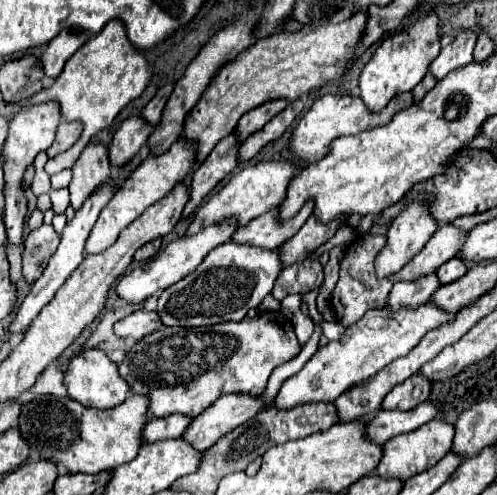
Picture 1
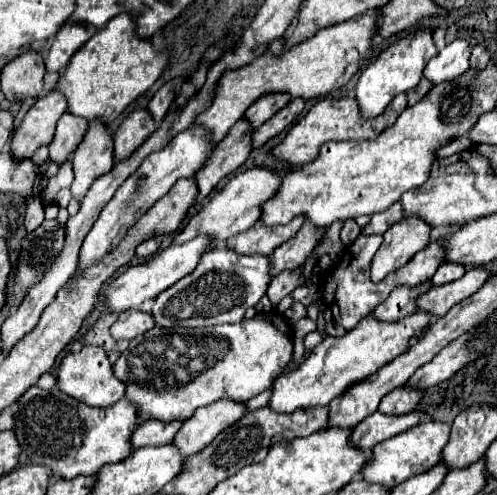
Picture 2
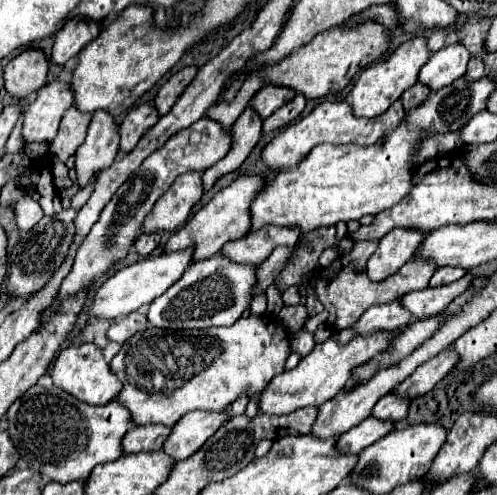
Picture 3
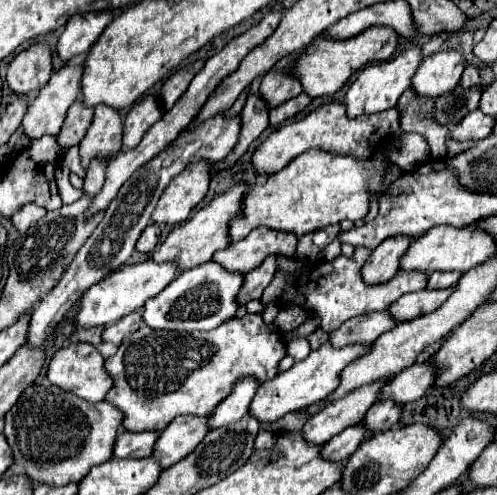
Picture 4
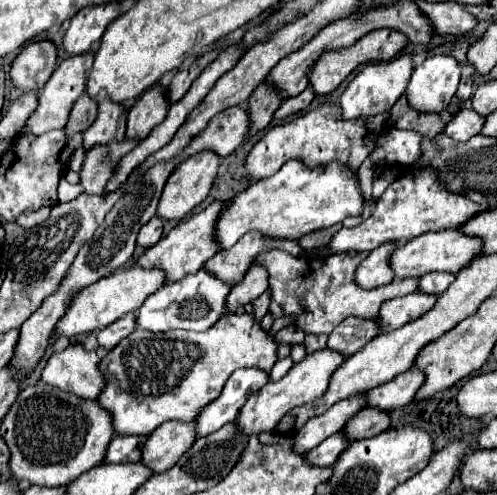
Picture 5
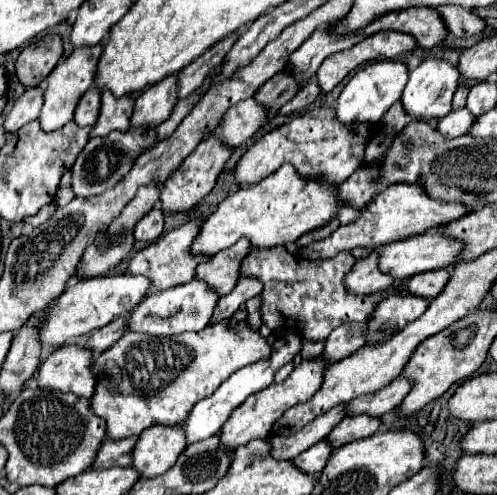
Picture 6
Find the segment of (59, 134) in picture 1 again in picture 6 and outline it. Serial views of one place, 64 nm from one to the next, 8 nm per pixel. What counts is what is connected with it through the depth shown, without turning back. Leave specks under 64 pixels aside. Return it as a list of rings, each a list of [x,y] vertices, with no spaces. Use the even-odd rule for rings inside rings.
[[[90,88],[90,90],[80,98],[72,120],[74,120],[78,126],[94,126],[94,122],[98,120],[98,112],[100,112],[100,90]]]

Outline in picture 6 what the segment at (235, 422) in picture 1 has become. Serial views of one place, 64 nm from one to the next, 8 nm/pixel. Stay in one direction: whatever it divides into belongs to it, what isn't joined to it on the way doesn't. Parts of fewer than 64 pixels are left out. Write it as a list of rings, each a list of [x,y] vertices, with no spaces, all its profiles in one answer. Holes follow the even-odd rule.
[[[152,426],[144,430],[136,442],[132,468],[136,468],[144,478],[160,476],[174,466],[184,448],[182,426]]]

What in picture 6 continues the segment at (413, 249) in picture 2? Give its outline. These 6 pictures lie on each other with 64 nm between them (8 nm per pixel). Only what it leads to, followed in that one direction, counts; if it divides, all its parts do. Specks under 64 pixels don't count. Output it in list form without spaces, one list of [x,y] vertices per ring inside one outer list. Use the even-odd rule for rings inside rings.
[[[370,252],[364,260],[358,260],[352,272],[346,274],[346,286],[354,294],[374,294],[392,286],[394,280],[388,274],[382,274],[378,268],[376,252]]]

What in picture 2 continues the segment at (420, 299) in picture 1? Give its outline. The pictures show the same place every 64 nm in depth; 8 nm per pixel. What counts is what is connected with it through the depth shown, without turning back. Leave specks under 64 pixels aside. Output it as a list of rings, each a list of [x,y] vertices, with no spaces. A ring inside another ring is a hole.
[[[426,280],[424,284],[418,284],[416,288],[406,288],[406,286],[400,286],[400,288],[394,288],[388,296],[388,300],[384,304],[380,304],[372,316],[382,320],[382,322],[388,322],[388,320],[400,320],[408,314],[412,314],[416,310],[416,304],[412,304],[412,300],[416,300],[416,296],[420,296],[420,292],[426,292],[428,288],[432,288],[432,280]]]

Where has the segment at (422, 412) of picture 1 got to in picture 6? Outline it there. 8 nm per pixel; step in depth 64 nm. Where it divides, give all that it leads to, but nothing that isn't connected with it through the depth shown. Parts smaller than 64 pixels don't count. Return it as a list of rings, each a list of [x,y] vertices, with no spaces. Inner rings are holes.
[[[322,440],[308,448],[306,452],[302,452],[298,458],[294,458],[294,464],[308,474],[320,474],[332,452],[334,452],[332,444],[328,444],[328,440]]]

